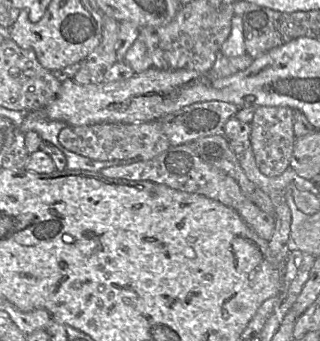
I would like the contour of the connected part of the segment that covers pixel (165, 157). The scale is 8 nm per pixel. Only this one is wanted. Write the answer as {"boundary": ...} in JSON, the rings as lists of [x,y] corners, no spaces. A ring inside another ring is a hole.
{"boundary":[[[213,135],[179,146],[171,145],[167,150],[147,161],[108,167],[100,172],[108,178],[151,181],[218,201],[236,210],[249,227],[268,241],[275,230],[275,218],[244,195],[235,181],[235,164],[241,168],[237,156],[230,148],[230,142],[223,135]]]}

